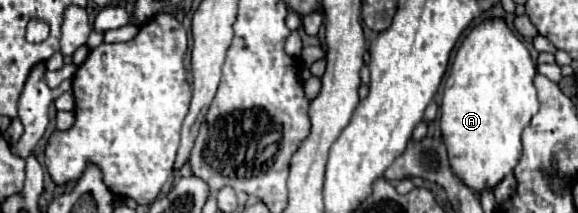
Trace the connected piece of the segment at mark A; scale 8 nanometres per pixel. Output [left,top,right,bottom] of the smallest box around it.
[439,17,539,191]

